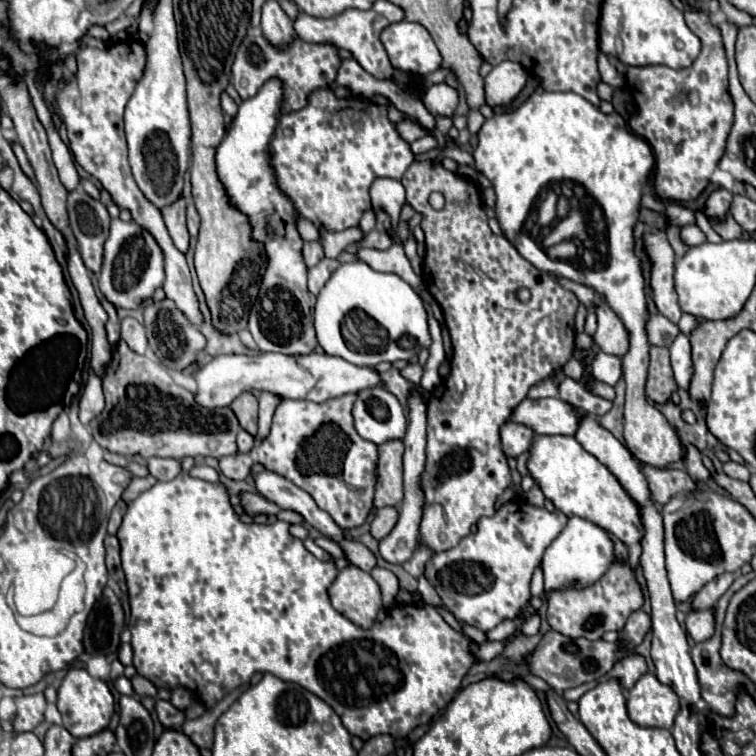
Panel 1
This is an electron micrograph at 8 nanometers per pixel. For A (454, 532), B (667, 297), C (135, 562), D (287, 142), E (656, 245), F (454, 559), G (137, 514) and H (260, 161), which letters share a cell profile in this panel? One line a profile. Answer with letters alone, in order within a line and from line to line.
A
B E
C G
D
F
H

